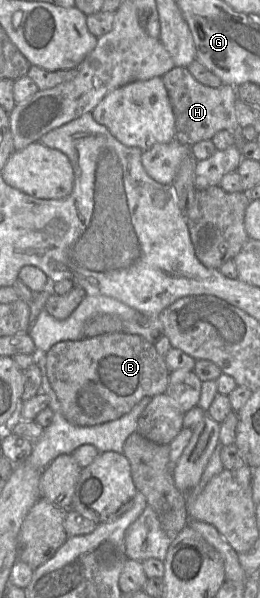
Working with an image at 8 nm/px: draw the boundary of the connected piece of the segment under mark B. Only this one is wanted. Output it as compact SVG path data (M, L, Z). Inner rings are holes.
M108 333L55 344L45 354L48 381L65 419L76 426L95 426L121 418L143 398L164 394L170 371L154 345L129 333Z

